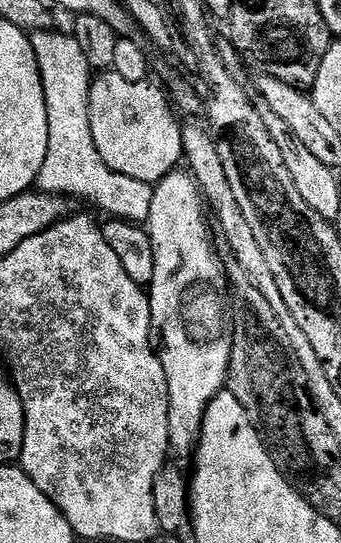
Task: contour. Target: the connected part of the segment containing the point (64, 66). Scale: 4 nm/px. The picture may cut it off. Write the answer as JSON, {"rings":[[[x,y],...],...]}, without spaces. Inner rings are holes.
{"rings":[[[49,30],[31,33],[34,54],[38,58],[38,68],[42,74],[42,82],[46,90],[46,114],[50,122],[46,162],[42,162],[42,170],[38,174],[35,187],[41,192],[49,192],[55,196],[85,200],[105,212],[105,217],[113,220],[127,220],[130,224],[143,225],[150,218],[150,202],[154,202],[154,187],[146,182],[138,182],[138,178],[126,178],[126,174],[118,174],[102,162],[102,154],[94,146],[94,134],[90,134],[90,110],[88,99],[94,79],[94,69],[86,62],[86,54],[82,54],[82,46],[78,46],[75,35]]]}

